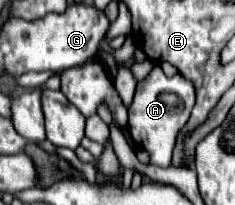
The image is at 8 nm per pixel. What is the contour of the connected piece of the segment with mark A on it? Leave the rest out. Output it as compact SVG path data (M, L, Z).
M155 64L153 70L149 72L149 76L137 84L135 98L133 98L131 106L127 108L127 112L129 112L127 130L129 130L135 146L143 148L151 154L151 164L163 166L163 168L167 168L171 164L175 136L181 130L181 126L189 120L193 104L195 104L195 88L191 86L191 82L185 80L181 74L167 78L159 64Z

